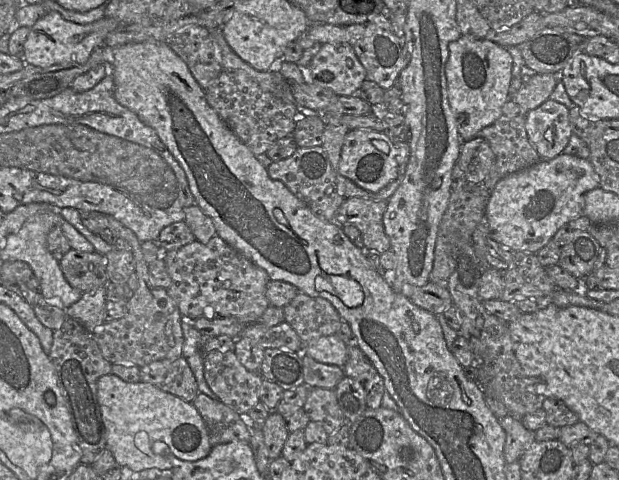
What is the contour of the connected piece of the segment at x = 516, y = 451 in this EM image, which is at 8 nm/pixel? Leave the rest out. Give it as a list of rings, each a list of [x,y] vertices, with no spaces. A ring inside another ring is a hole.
[[[511,415],[497,417],[499,425],[506,434],[503,454],[506,463],[519,461],[524,452],[535,442],[535,432],[526,429]]]

